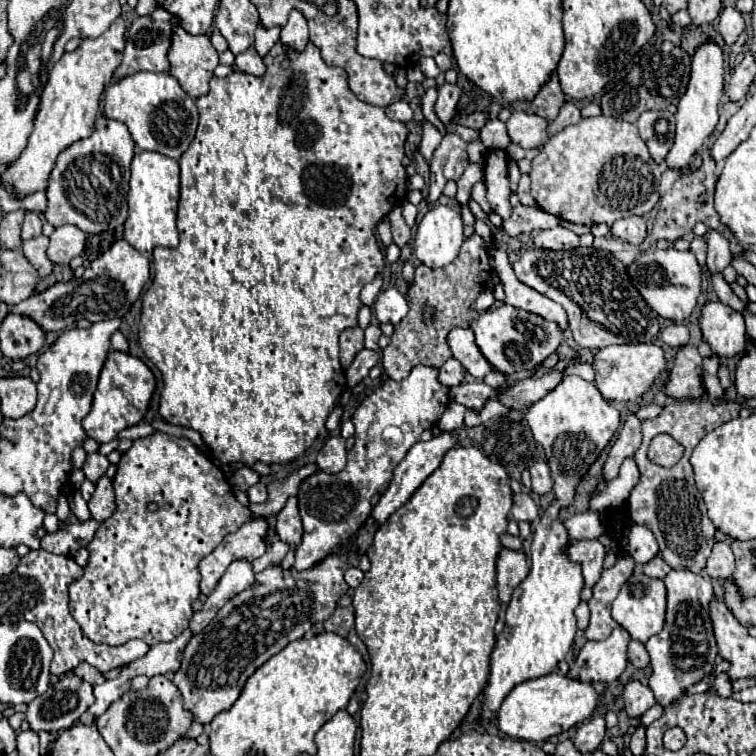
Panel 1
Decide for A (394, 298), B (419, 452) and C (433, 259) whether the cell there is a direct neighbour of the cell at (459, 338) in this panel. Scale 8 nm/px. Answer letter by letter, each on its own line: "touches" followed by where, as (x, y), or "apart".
A: apart
B: apart
C: apart

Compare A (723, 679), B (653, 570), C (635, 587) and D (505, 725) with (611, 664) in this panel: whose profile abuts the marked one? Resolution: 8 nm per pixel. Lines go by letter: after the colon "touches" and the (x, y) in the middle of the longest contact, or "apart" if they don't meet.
A: apart
B: apart
C: touches (626, 631)
D: touches (578, 678)

